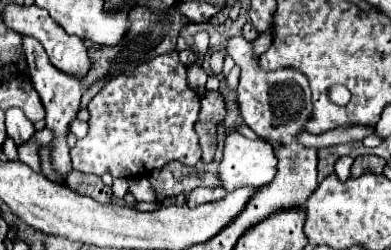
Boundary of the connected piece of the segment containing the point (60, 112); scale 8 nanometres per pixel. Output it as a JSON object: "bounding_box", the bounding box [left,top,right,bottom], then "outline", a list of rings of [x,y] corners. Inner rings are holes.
{"bounding_box":[22,35,82,177],"outline":[[[22,35],[22,49],[28,61],[28,71],[30,71],[30,79],[34,89],[38,91],[44,107],[46,107],[46,127],[54,131],[54,149],[52,149],[52,167],[56,167],[56,171],[66,177],[68,171],[72,171],[72,163],[70,163],[70,155],[68,155],[68,145],[66,145],[66,129],[70,125],[70,121],[76,117],[78,113],[78,105],[80,105],[80,97],[82,97],[82,87],[80,81],[76,77],[68,77],[66,73],[58,73],[58,69],[54,69],[54,65],[50,65],[48,55],[44,53],[44,47],[28,35]]]}

